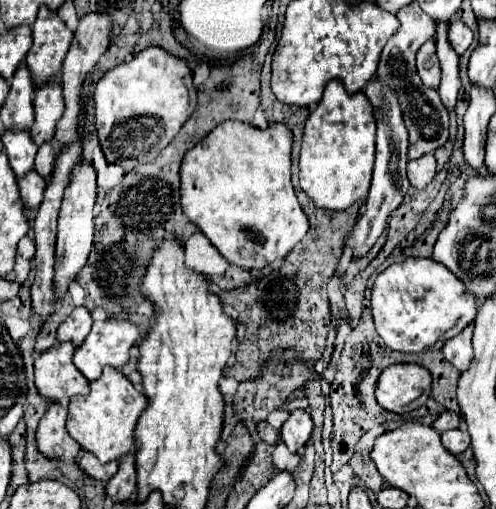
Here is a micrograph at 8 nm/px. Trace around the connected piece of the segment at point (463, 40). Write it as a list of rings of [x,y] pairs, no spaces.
[[[455,18],[449,22],[449,42],[453,44],[453,50],[457,54],[463,54],[473,42],[473,32],[469,30],[469,26],[465,22]]]

